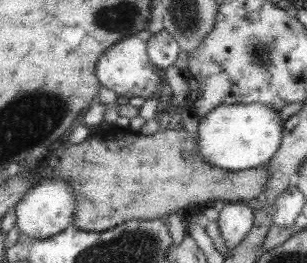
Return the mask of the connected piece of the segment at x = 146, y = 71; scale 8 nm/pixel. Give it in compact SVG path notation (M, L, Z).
M135 34L129 35L129 37L125 37L120 42L108 47L95 67L95 74L101 82L101 86L107 87L107 89L114 91L117 96L127 97L127 99L143 97L146 100L156 97L162 100L159 97L159 89L163 89L161 81L159 81L159 75L153 71L147 54L145 53L145 41L137 39Z

